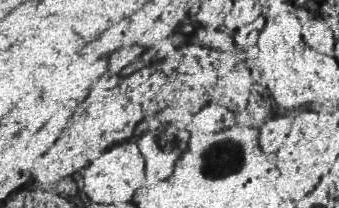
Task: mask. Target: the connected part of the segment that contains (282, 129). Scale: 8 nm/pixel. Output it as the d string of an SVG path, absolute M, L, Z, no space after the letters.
M273 116L273 118L269 118L261 126L261 136L259 136L259 144L261 144L263 152L267 152L267 154L277 152L279 146L283 144L283 140L289 134L289 128L291 128L289 118L285 118L285 116Z

